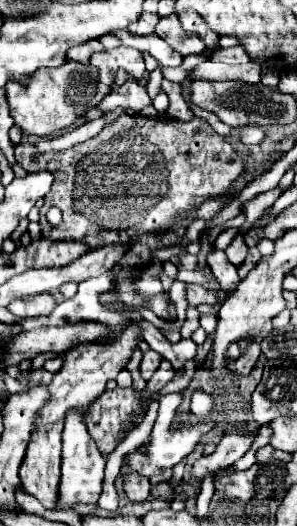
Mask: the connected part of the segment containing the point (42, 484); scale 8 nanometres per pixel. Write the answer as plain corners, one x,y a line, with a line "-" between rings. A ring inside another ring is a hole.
127,326
127,330
111,344
85,344
69,350
63,358
61,370
53,376
49,388
51,398
43,404
41,412
37,412
37,418
33,422
31,440
25,452
25,460
21,464
21,486
27,494
35,496
45,508
53,510
53,500
57,500
57,480
61,478
61,432
65,414
69,410
87,414
93,400
97,400
107,382
115,380
119,370
125,368
133,348
137,346
137,338
141,336
141,330
137,326

